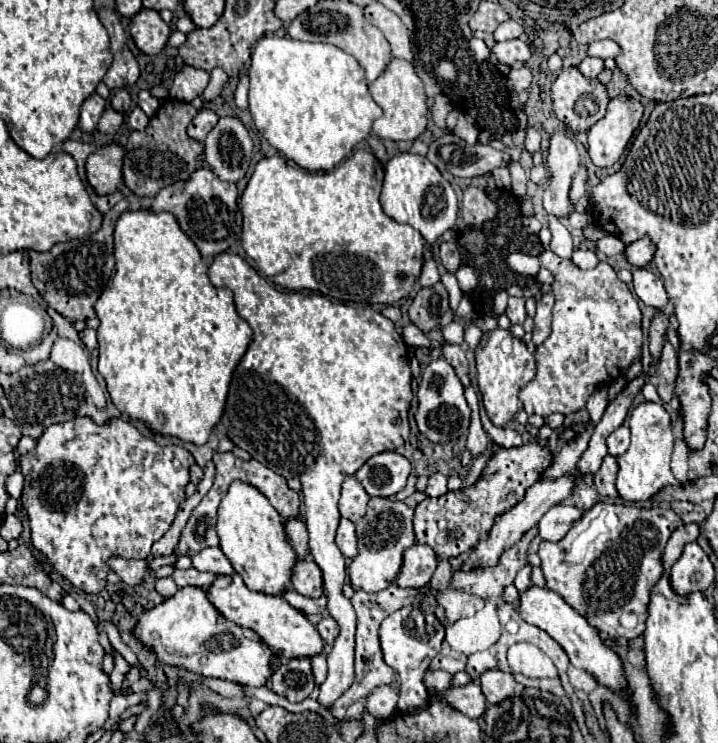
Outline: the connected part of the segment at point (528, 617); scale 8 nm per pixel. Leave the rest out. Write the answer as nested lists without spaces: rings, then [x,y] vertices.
[[[527,587],[525,591],[519,591],[519,605],[517,611],[521,619],[525,619],[529,625],[535,625],[543,629],[549,637],[553,637],[569,655],[569,661],[577,669],[585,669],[591,673],[599,683],[607,685],[609,689],[623,689],[625,679],[623,679],[623,669],[621,669],[621,659],[601,643],[601,637],[597,631],[587,623],[585,617],[575,613],[557,593],[553,593],[547,587]]]

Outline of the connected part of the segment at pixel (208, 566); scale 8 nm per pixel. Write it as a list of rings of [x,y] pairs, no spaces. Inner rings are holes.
[[[207,547],[207,549],[199,551],[191,561],[197,571],[207,571],[213,575],[233,575],[233,567],[231,567],[229,559],[225,559],[225,555],[219,547]]]

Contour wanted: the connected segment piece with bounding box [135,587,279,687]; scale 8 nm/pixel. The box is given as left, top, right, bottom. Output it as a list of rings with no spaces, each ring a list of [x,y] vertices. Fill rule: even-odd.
[[[199,587],[179,589],[171,599],[143,611],[135,631],[143,645],[153,647],[159,661],[185,667],[203,677],[235,681],[245,687],[263,687],[279,669],[279,663],[273,663],[275,653],[269,645],[255,631],[225,619],[209,601],[205,589]]]

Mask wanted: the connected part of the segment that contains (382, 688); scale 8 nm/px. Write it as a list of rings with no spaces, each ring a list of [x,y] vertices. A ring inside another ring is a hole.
[[[379,685],[367,697],[367,711],[375,719],[389,719],[397,711],[397,695],[395,685]]]

